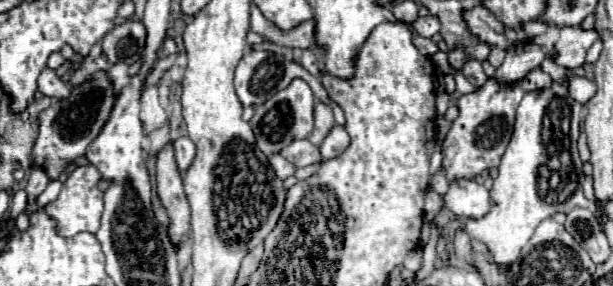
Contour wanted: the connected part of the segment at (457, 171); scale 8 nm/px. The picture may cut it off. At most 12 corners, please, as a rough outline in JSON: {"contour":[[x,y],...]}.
{"contour":[[542,68],[496,78],[456,100],[442,144],[448,180],[498,166],[514,114],[530,90],[552,86]]}

